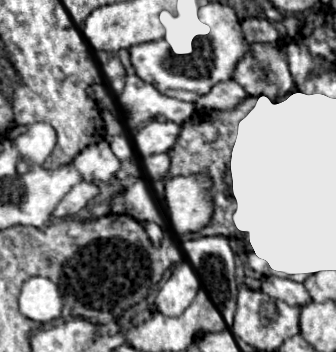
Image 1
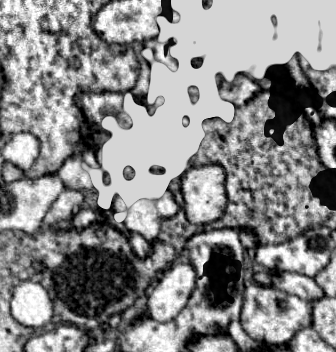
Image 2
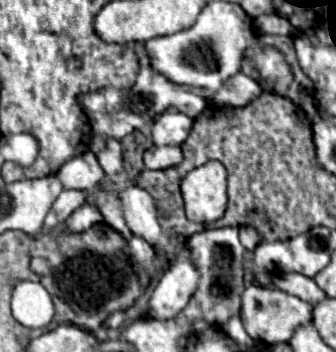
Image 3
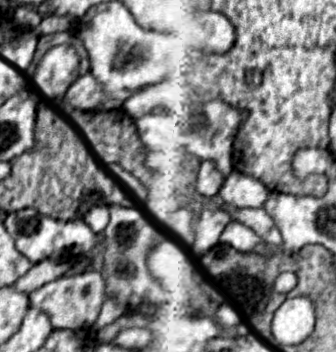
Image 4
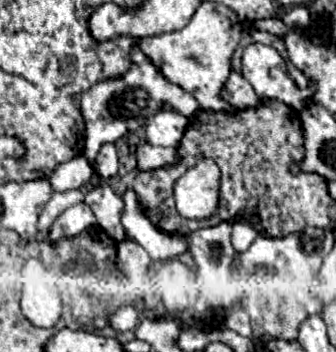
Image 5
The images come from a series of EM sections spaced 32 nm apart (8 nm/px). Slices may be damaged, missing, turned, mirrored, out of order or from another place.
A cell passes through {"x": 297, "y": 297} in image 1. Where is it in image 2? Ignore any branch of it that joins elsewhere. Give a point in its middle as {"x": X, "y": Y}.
{"x": 301, "y": 285}

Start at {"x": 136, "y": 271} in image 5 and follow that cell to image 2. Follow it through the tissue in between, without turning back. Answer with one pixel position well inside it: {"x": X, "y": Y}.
{"x": 142, "y": 247}

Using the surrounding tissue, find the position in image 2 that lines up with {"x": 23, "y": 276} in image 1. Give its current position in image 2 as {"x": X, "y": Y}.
{"x": 14, "y": 281}

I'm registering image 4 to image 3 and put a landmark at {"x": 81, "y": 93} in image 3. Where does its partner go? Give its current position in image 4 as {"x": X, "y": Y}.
{"x": 245, "y": 108}

